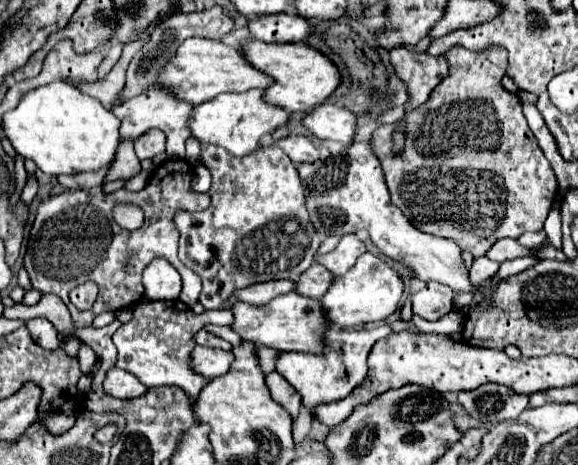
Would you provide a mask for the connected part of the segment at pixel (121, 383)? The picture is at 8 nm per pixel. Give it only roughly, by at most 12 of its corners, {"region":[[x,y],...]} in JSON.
{"region":[[112,367],[104,391],[118,399],[144,395],[134,375]]}

